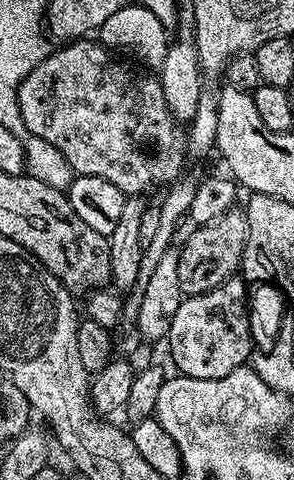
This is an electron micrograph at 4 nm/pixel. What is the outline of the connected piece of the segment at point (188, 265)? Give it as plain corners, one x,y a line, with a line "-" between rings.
244,208
228,209
219,219
196,226
194,233
180,246
179,287
185,297
203,295
229,280
240,270
243,251
247,243
247,219

